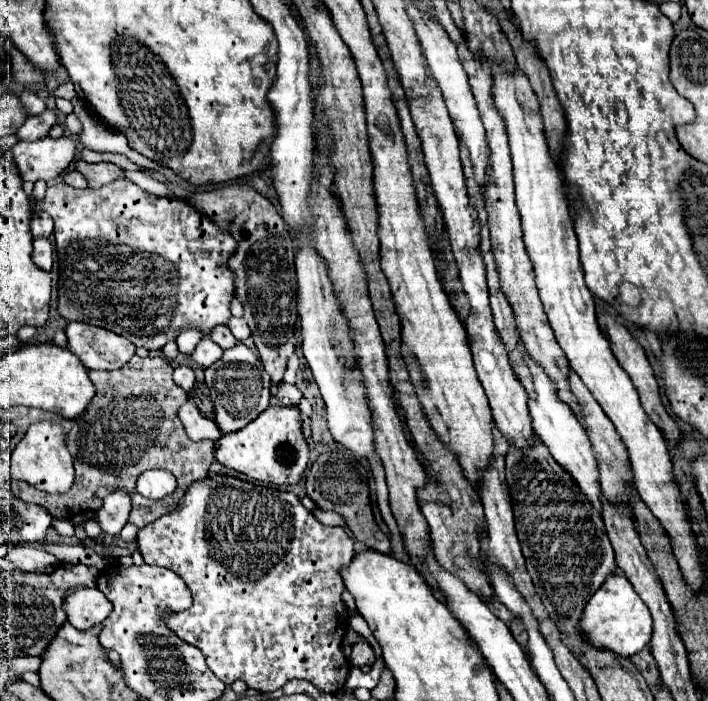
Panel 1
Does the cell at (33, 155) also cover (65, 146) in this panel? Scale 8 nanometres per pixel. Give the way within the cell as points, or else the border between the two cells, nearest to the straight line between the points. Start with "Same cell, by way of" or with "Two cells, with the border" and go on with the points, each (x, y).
Same cell, by way of (47, 156)

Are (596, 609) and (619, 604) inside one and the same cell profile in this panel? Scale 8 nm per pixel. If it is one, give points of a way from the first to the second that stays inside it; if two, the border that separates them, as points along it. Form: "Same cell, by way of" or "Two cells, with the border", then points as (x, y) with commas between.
Same cell, by way of (609, 611)

